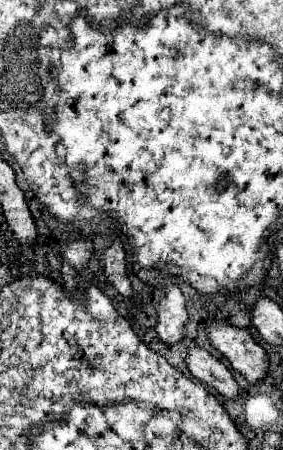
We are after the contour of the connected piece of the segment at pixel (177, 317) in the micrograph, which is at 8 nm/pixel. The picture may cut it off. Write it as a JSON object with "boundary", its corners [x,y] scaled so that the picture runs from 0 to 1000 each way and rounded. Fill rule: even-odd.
{"boundary":[[[608,627],[580,636],[580,653],[551,676],[551,738],[587,764],[615,764],[643,756],[650,720],[664,716],[664,693],[650,684],[650,658],[636,640]]]}

